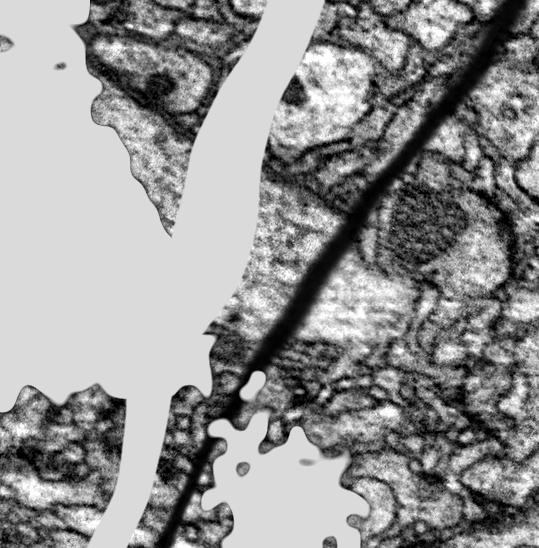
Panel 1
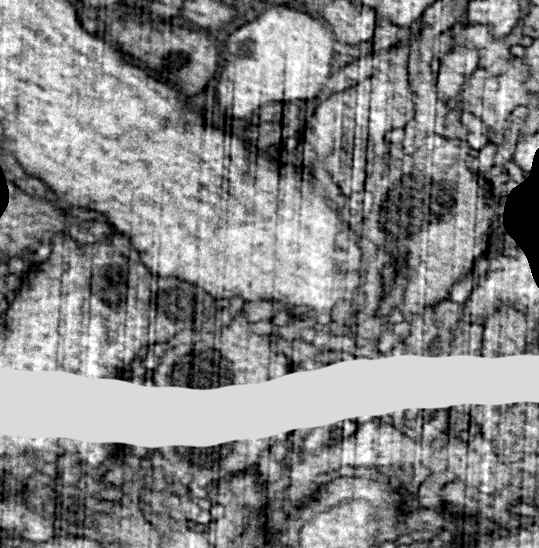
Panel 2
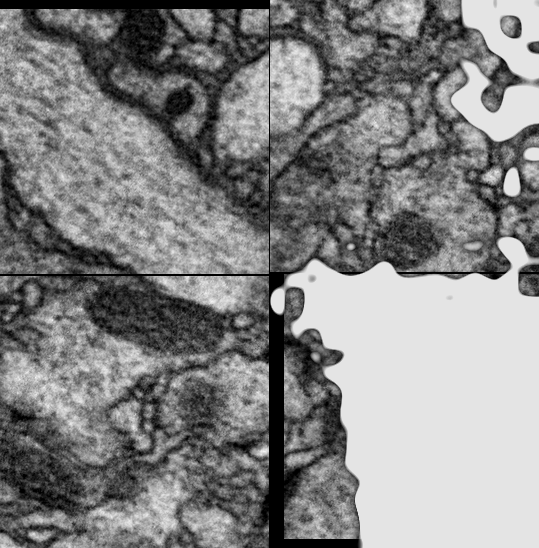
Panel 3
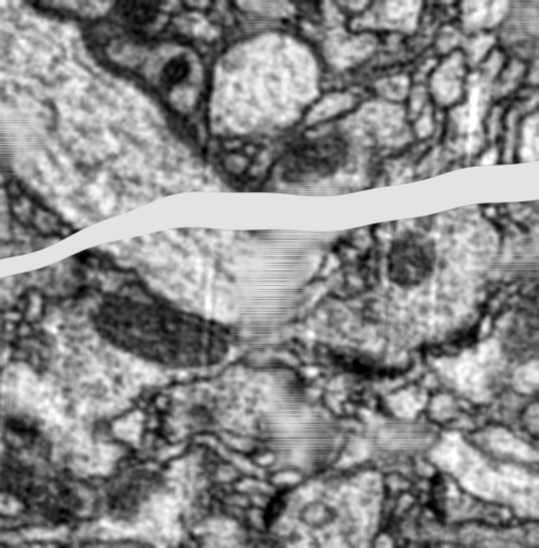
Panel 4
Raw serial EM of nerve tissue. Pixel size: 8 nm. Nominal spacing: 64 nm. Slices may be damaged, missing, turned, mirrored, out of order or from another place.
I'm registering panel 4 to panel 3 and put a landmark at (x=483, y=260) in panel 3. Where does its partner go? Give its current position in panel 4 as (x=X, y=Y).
(x=487, y=281)

